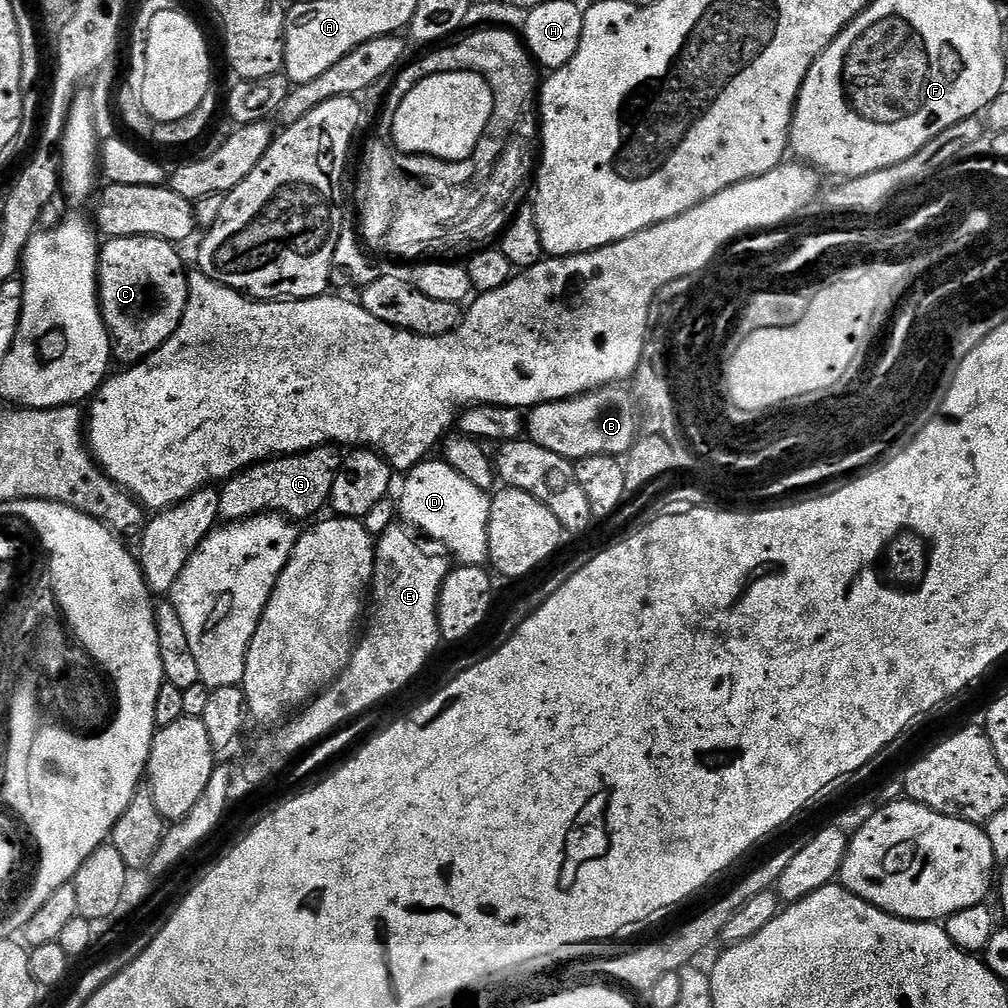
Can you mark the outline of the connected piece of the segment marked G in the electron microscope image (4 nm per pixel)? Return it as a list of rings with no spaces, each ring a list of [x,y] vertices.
[[[324,444],[301,452],[295,456],[278,456],[264,460],[260,464],[251,464],[243,468],[229,480],[223,481],[218,510],[220,520],[235,522],[248,520],[252,516],[279,514],[293,521],[301,522],[312,516],[320,507],[329,503],[334,486],[336,471],[340,469],[341,453],[333,445]]]

